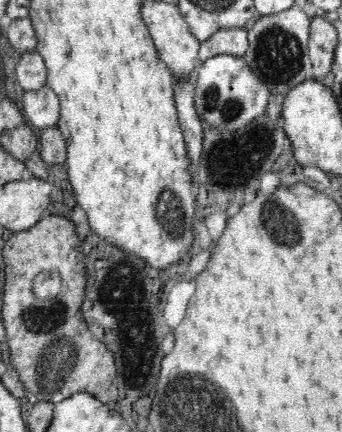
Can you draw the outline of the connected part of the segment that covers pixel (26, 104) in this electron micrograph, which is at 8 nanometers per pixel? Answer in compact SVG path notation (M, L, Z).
M46 84L35 91L23 94L23 110L30 124L36 128L56 127L61 111L58 95Z

